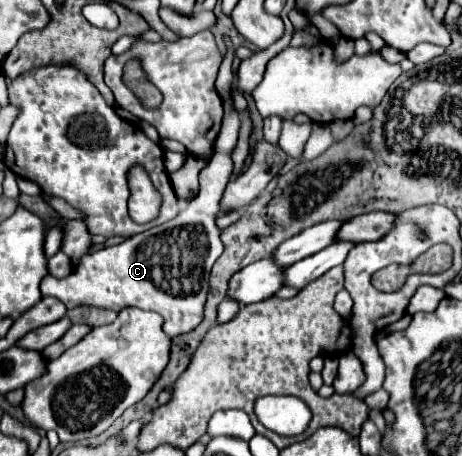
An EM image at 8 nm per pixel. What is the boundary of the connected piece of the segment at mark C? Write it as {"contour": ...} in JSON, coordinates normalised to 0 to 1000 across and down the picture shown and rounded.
{"contour":[[[487,81],[485,90],[491,114],[474,149],[465,193],[483,219],[487,254],[465,311],[465,338],[431,386],[431,430],[418,443],[396,447],[383,478],[318,509],[292,513],[253,539],[184,557],[171,570],[171,583],[145,610],[119,610],[102,601],[89,618],[93,649],[115,649],[132,658],[147,680],[167,671],[206,671],[245,684],[258,684],[275,671],[331,680],[353,693],[353,724],[370,741],[418,724],[439,702],[439,671],[452,640],[452,596],[461,575],[483,553],[465,482],[478,425],[504,373],[500,329],[509,325],[517,298],[517,250],[504,237],[504,219],[496,208],[504,178],[502,136],[509,107],[494,81]]]}

